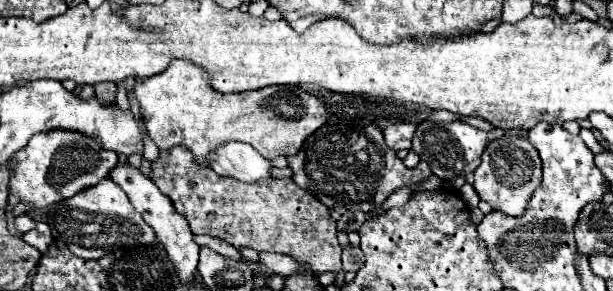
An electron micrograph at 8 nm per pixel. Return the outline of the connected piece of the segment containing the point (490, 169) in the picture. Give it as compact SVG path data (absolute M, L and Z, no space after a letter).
M504 136L486 146L482 154L482 162L474 172L474 188L480 200L488 202L494 210L500 210L508 216L522 216L526 210L526 202L532 192L540 186L542 180L542 164L538 150L530 144L526 136Z

